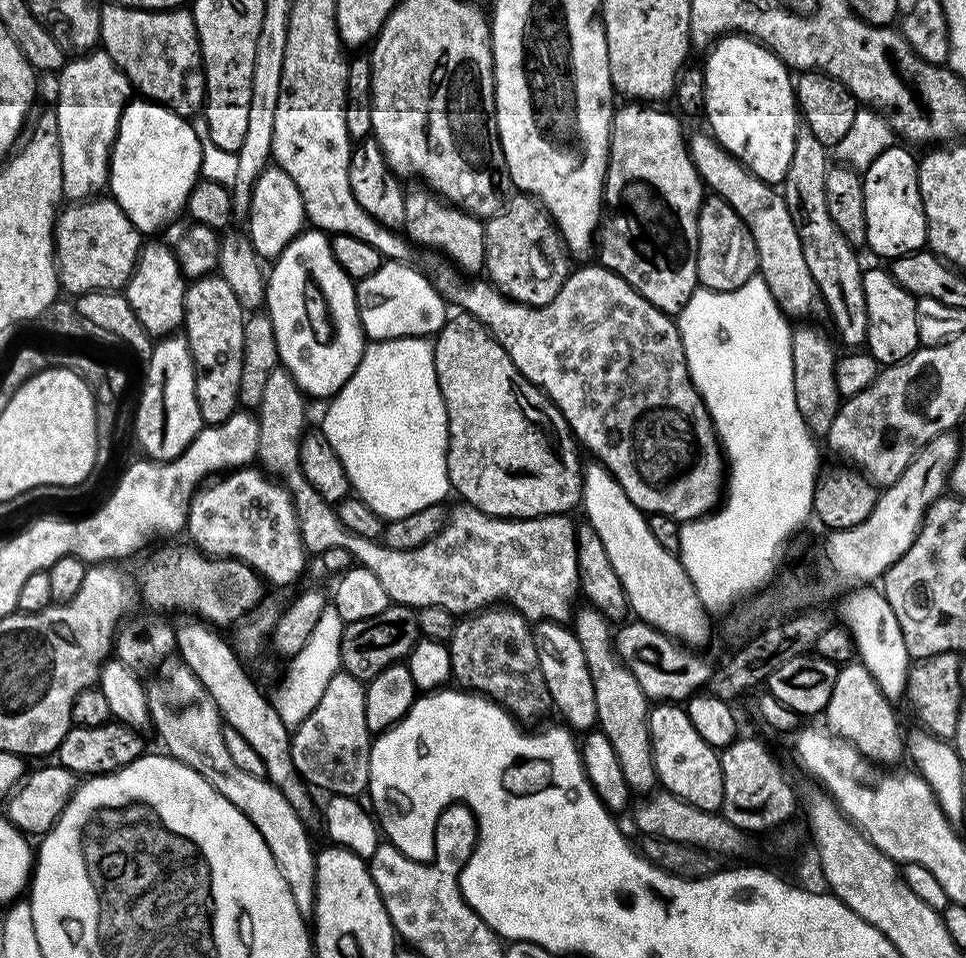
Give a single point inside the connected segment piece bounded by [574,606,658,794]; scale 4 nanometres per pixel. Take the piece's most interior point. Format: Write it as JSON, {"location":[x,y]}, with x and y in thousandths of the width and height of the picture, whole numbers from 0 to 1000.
{"location":[644,740]}

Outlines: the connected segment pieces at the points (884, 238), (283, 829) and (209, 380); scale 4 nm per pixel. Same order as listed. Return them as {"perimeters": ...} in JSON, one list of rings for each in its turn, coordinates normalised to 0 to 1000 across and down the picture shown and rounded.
{"perimeters":[[[[939,153],[936,154],[918,154],[892,181],[896,207],[896,255],[918,269],[951,263],[961,253],[961,233],[950,190],[950,167],[939,159]]],[[[183,695],[175,701],[167,704],[163,710],[152,711],[153,746],[156,759],[161,759],[166,772],[170,776],[169,784],[178,792],[197,800],[226,829],[230,829],[271,871],[292,916],[296,916],[296,925],[300,925],[300,937],[304,937],[304,946],[308,946],[311,955],[319,958],[327,947],[327,891],[323,885],[323,877],[319,874],[320,861],[311,855],[311,851],[292,833],[292,829],[273,810],[255,808],[255,804],[246,804],[238,786],[234,783],[232,769],[233,757],[228,751],[226,737],[215,727],[213,716],[205,712],[205,708],[196,697]]],[[[212,286],[194,297],[188,350],[199,371],[205,428],[212,444],[234,441],[246,428],[254,333],[255,327],[246,317],[245,308],[227,286]]]]}

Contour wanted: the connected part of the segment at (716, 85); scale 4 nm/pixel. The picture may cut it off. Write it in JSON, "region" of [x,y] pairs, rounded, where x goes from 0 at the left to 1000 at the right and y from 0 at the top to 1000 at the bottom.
{"region":[[[759,35],[741,43],[732,55],[729,73],[729,117],[733,121],[736,141],[757,163],[761,163],[785,187],[795,193],[811,193],[826,137],[826,110],[822,84],[817,72],[796,50],[782,42]]]}

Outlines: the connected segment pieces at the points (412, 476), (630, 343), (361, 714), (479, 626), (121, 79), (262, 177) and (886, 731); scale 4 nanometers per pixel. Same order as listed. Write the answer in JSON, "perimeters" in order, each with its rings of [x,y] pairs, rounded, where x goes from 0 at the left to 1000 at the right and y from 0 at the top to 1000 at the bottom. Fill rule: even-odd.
{"perimeters":[[[[437,351],[382,358],[358,403],[343,414],[341,422],[344,423],[333,442],[342,466],[346,466],[346,474],[350,474],[358,491],[363,513],[399,545],[420,541],[446,526],[454,526],[466,514],[464,433],[453,403],[447,361],[448,356]]],[[[459,275],[450,282],[447,290],[455,308],[467,318],[472,317],[478,320],[475,323],[478,323],[483,329],[495,332],[495,336],[501,338],[507,350],[520,361],[520,365],[524,365],[524,370],[528,370],[528,378],[532,378],[535,386],[550,401],[557,402],[563,412],[571,416],[573,424],[578,424],[578,428],[586,436],[589,452],[596,456],[607,472],[607,467],[609,467],[609,472],[613,475],[612,479],[624,484],[625,490],[638,500],[640,507],[644,507],[644,511],[648,511],[648,520],[652,520],[652,524],[656,524],[656,528],[660,528],[668,537],[685,537],[705,545],[715,545],[734,538],[746,525],[747,515],[752,509],[749,469],[745,467],[745,459],[741,456],[741,446],[737,443],[735,432],[718,403],[716,391],[712,388],[710,370],[704,352],[704,339],[693,327],[681,324],[681,319],[669,315],[669,311],[665,311],[665,307],[660,307],[660,303],[656,303],[656,299],[652,299],[652,294],[648,294],[643,288],[633,284],[630,280],[614,278],[614,280],[600,280],[597,284],[596,281],[589,283],[582,303],[578,303],[578,307],[567,317],[550,322],[548,317],[537,317],[535,313],[526,312],[504,291],[493,290],[482,292],[487,294],[478,293],[479,289],[469,277]]],[[[350,700],[337,716],[337,721],[325,737],[325,741],[301,765],[302,790],[308,808],[324,824],[332,823],[335,829],[346,831],[376,832],[381,826],[383,812],[383,787],[385,786],[386,765],[379,758],[378,715],[363,704]]],[[[510,633],[476,646],[471,648],[468,664],[462,670],[466,683],[468,710],[476,713],[473,715],[477,719],[504,727],[512,735],[519,735],[529,747],[539,754],[559,752],[566,743],[570,744],[571,730],[569,720],[565,720],[565,708],[561,708],[561,695],[555,677],[556,667],[542,642],[525,633]]],[[[96,52],[90,56],[80,57],[71,62],[60,76],[62,89],[58,92],[58,130],[60,144],[64,157],[64,194],[66,195],[66,209],[82,211],[90,209],[104,195],[112,192],[112,170],[116,164],[116,153],[122,140],[122,127],[126,123],[128,113],[133,110],[139,93],[128,79],[128,74],[113,61],[107,52]]],[[[278,173],[267,182],[267,190],[263,190],[263,198],[259,209],[259,219],[255,227],[257,240],[255,247],[270,272],[282,273],[296,261],[296,257],[305,246],[310,246],[317,238],[317,227],[313,215],[313,203],[308,203],[308,194],[300,187],[296,177]]],[[[883,691],[865,703],[863,724],[859,724],[859,733],[851,744],[852,755],[862,769],[884,779],[891,789],[903,794],[908,800],[923,800],[928,792],[938,785],[938,772],[932,769],[932,758],[928,754],[928,743],[924,732],[913,724],[909,712],[894,693]]]]}

